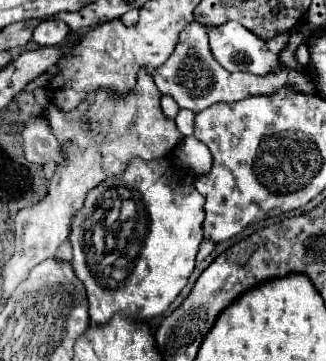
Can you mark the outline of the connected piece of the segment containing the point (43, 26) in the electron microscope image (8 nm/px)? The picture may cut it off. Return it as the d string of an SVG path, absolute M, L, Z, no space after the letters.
M42 20L36 26L36 30L32 34L32 40L36 44L50 46L50 44L64 42L68 34L70 34L70 28L66 26L66 22L62 22L62 20Z

